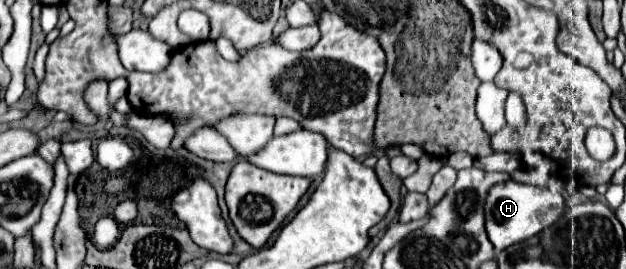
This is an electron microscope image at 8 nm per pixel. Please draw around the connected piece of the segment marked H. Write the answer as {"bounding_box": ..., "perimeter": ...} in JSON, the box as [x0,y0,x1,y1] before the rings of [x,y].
{"bounding_box":[486,181,566,253],"perimeter":[[[506,181],[488,193],[486,205],[486,231],[488,237],[496,249],[496,253],[504,251],[506,247],[514,243],[522,243],[534,235],[538,235],[542,229],[556,223],[566,213],[566,201],[560,193],[554,193],[550,189],[542,189],[538,185],[518,183],[518,181]]]}

